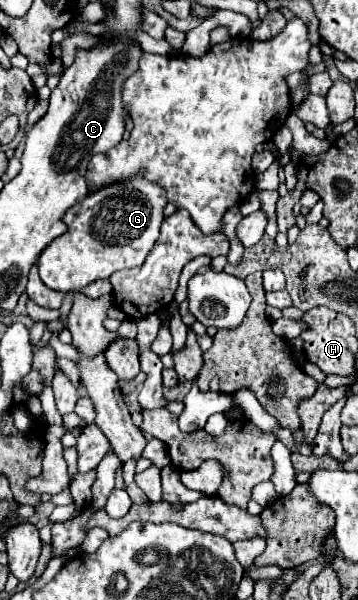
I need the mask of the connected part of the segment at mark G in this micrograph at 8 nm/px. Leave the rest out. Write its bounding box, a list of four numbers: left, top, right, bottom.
[40,173,166,293]

